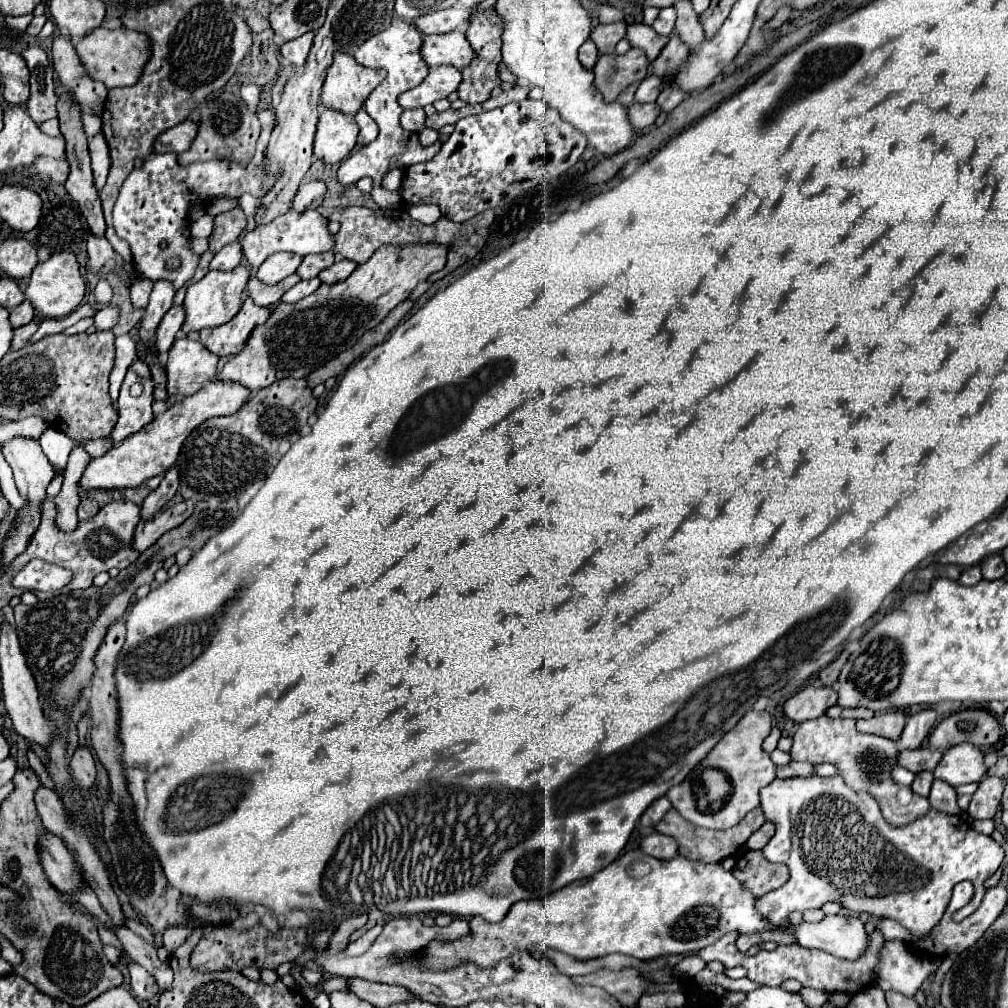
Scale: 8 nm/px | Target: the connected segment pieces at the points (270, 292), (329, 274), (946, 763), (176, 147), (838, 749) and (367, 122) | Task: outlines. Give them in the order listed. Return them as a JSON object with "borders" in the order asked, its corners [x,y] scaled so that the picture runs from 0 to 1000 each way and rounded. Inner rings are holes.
{"borders":[[[[295,271],[287,273],[285,277],[281,277],[279,281],[271,283],[271,285],[269,285],[269,283],[263,283],[263,281],[259,281],[257,277],[251,275],[251,277],[247,279],[245,291],[249,293],[249,297],[251,297],[255,303],[273,303],[273,301],[279,299],[281,291],[287,289],[293,281],[297,281],[297,273],[295,273]]],[[[334,257],[328,265],[324,265],[322,269],[316,271],[316,277],[320,281],[324,281],[324,283],[332,283],[336,279],[342,279],[352,269],[352,265],[354,263],[348,261],[348,259],[344,259],[344,257]]],[[[951,737],[936,747],[932,761],[928,761],[928,773],[941,777],[943,781],[973,775],[979,761],[975,757],[975,747],[963,737]]],[[[184,120],[178,122],[172,128],[166,128],[166,132],[160,132],[158,138],[154,140],[154,152],[182,152],[189,142],[193,140],[193,134],[197,132],[197,122],[193,120]]],[[[820,709],[795,717],[787,731],[787,741],[785,741],[787,755],[826,757],[834,763],[834,771],[838,773],[840,779],[844,779],[846,783],[864,785],[864,789],[872,795],[876,811],[886,820],[906,816],[908,813],[912,813],[912,809],[918,809],[924,803],[922,793],[912,791],[904,785],[896,787],[896,779],[886,777],[886,773],[882,771],[884,759],[888,759],[890,749],[892,743],[888,735],[870,729],[850,727],[848,713],[822,713]]],[[[356,108],[354,114],[352,114],[352,122],[356,124],[356,138],[354,138],[354,144],[360,146],[364,142],[368,142],[372,136],[374,136],[374,122],[364,114],[362,108]]]]}

